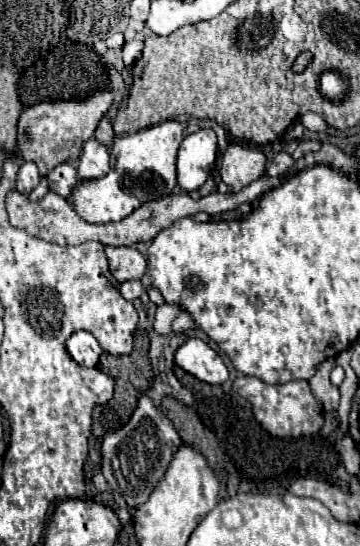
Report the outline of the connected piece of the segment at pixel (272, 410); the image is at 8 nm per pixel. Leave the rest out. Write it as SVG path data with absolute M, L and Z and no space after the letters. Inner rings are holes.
M237 376L233 380L233 388L239 388L237 394L253 404L255 418L263 424L263 428L279 438L287 436L303 436L317 432L323 426L323 412L309 390L307 380L287 382L287 384L265 384L255 376Z

